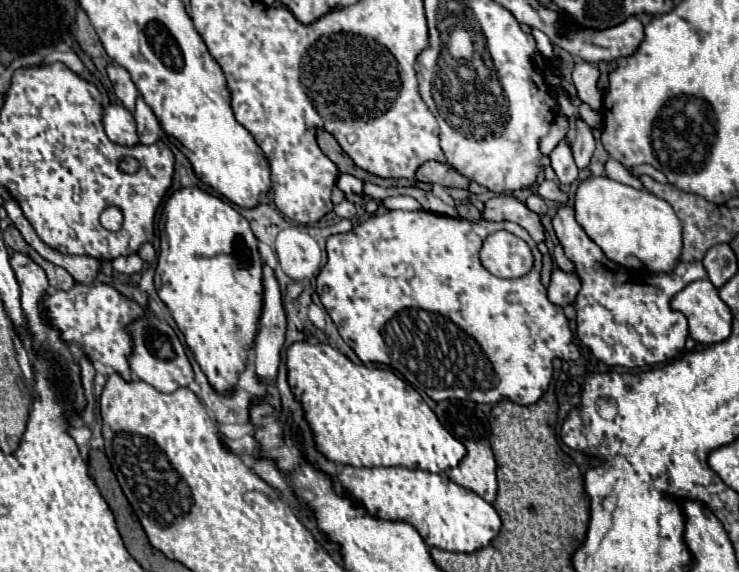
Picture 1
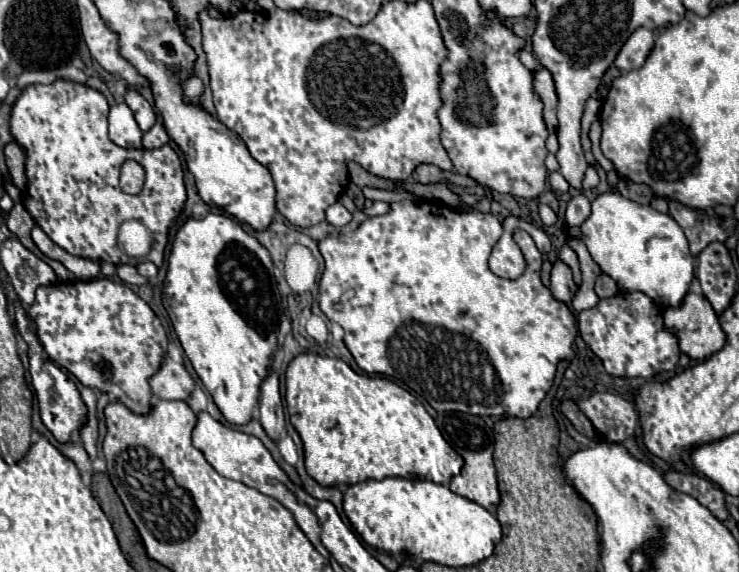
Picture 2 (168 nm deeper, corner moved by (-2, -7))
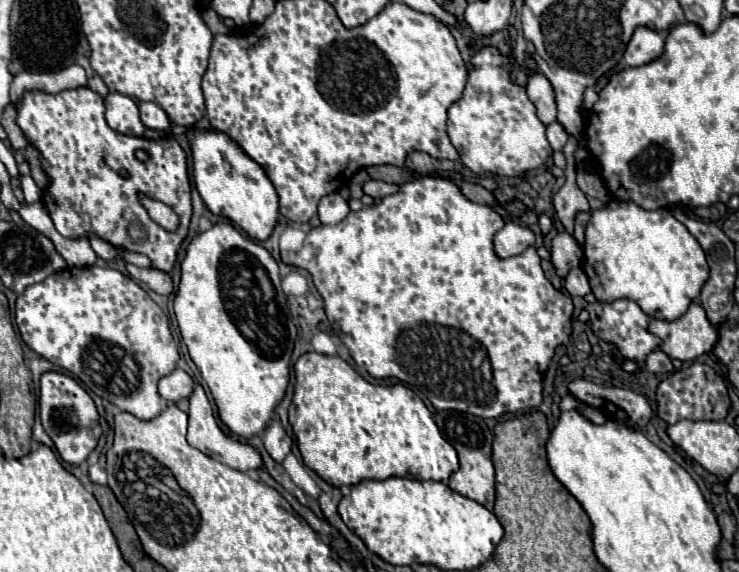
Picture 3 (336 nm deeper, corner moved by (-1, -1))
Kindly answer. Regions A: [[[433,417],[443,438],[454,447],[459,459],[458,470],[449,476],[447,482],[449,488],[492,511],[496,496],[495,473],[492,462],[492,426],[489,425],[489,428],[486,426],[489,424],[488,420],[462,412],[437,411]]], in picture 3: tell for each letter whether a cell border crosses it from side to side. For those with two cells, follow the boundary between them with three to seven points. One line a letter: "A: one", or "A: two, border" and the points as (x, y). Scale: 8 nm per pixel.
A: one

